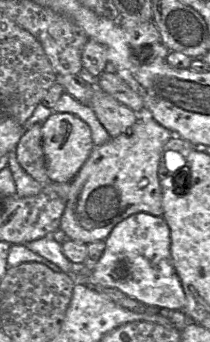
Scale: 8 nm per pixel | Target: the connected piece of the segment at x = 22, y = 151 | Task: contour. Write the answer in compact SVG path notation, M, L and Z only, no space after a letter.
M36 123L24 131L16 147L16 158L24 171L42 185L50 181L42 146L42 124Z

